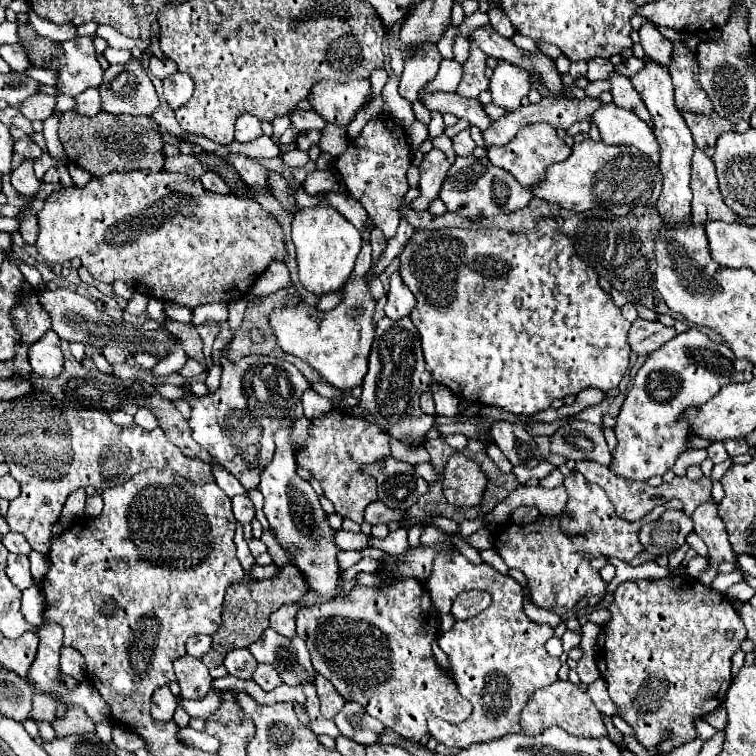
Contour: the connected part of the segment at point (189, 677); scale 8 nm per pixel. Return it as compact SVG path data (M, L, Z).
M190 654L180 656L174 662L174 670L176 670L176 680L180 686L182 698L198 700L208 694L212 676L208 674L208 668L204 666L204 662L200 658L194 658Z

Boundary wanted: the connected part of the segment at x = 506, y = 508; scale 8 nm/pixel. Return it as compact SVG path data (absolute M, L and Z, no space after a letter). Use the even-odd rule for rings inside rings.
M518 486L514 492L510 492L506 500L498 502L494 510L484 514L482 524L488 528L488 526L494 526L496 522L508 520L518 506L534 506L540 510L542 516L556 516L564 510L566 500L568 496L564 486L556 490L546 490L542 486Z

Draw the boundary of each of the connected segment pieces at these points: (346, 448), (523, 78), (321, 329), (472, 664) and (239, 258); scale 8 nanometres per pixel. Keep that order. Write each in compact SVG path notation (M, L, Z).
M332 410L310 424L308 446L296 454L296 462L300 468L312 472L312 476L322 484L324 496L334 504L336 514L362 524L364 508L378 498L376 480L364 474L362 466L386 456L390 456L388 434L380 426L370 424L360 416Z
M500 62L494 68L494 74L490 78L490 92L492 102L506 108L516 110L520 108L520 100L528 96L530 92L530 78L526 70L516 70L510 62Z
M348 280L344 288L344 302L334 310L322 312L306 302L278 308L270 314L270 328L278 346L292 356L308 362L328 384L340 390L350 390L362 384L368 366L368 354L374 340L372 312L374 300L362 280Z
M438 554L434 560L432 576L426 582L432 596L432 604L440 612L450 612L452 600L462 590L488 590L492 604L470 620L456 620L454 628L442 632L438 646L448 654L452 664L452 676L458 692L472 704L472 714L462 724L448 724L442 720L428 720L428 732L438 744L446 748L466 748L474 742L496 740L512 732L520 732L520 710L536 688L550 686L558 680L560 660L550 656L544 644L554 636L554 628L548 624L532 622L522 608L520 584L488 564L470 564L462 554L446 556Z
M166 170L114 172L92 178L86 186L56 190L44 200L44 208L38 212L38 228L36 250L44 260L64 264L78 256L96 282L112 284L114 280L122 280L148 298L176 302L188 308L212 302L238 302L248 296L254 282L274 260L286 260L284 230L258 202L234 194L214 194L204 190L198 178Z

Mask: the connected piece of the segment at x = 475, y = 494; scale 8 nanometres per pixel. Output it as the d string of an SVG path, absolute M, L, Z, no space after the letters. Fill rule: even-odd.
M462 452L450 456L444 468L444 496L450 504L458 508L480 504L484 486L486 476L480 472L478 464L468 460Z

